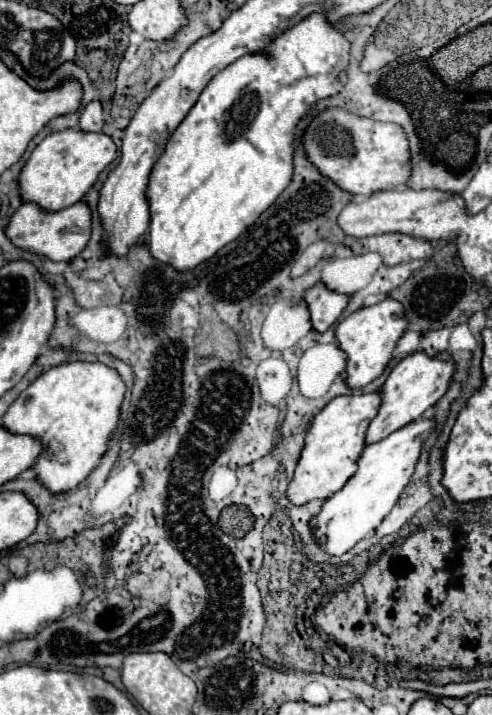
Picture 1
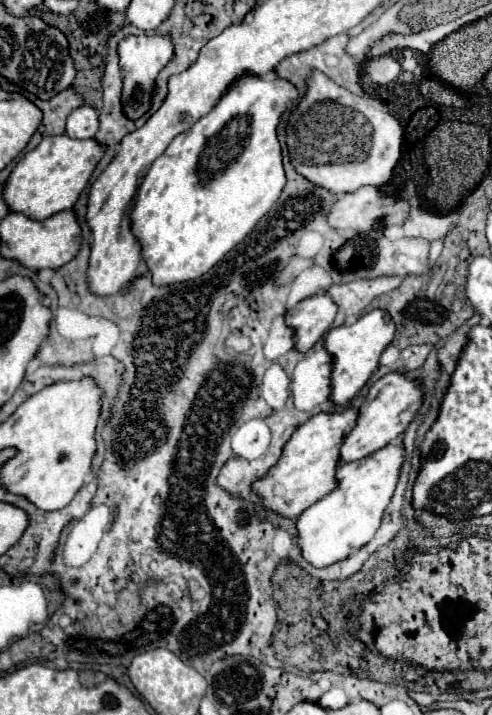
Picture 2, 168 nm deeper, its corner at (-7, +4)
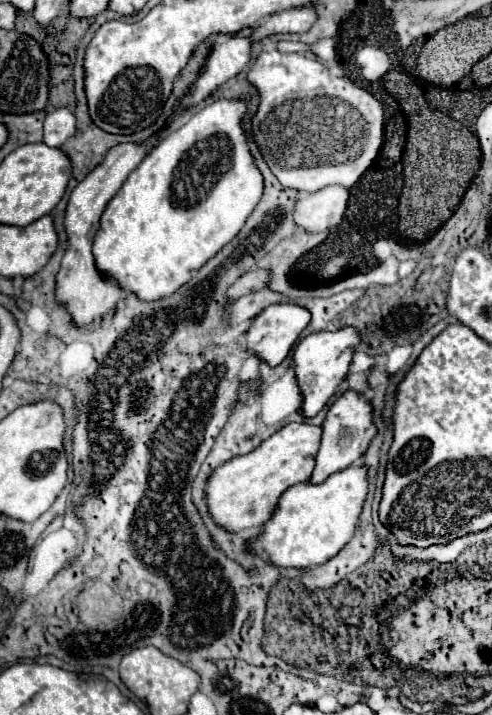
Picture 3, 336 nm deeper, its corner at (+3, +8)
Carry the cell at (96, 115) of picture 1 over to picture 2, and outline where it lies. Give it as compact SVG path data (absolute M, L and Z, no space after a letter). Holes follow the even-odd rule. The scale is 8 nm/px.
M80 106L70 112L64 134L70 138L94 138L98 130L98 116L92 106Z

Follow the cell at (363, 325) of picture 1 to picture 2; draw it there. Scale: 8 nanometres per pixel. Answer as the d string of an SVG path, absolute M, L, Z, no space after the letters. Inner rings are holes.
M372 310L372 312L364 314L362 318L358 318L352 326L338 326L338 328L332 328L328 332L328 338L324 338L324 348L332 356L332 374L330 374L332 392L330 392L330 400L336 406L344 406L346 402L350 402L360 392L360 388L368 382L372 372L378 368L380 354L392 342L394 330L396 330L396 326L386 316L386 312Z

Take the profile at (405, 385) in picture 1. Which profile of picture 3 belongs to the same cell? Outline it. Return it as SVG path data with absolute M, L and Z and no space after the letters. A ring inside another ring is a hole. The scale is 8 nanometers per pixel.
M348 390L344 392L334 404L332 408L328 410L326 414L326 420L322 424L322 444L320 444L320 450L316 454L316 468L312 472L312 478L310 482L318 484L322 480L326 480L330 474L338 472L338 470L344 470L348 466L352 466L354 462L358 462L366 448L370 446L372 438L376 436L376 426L372 422L372 402L366 400L360 392L354 392L354 390Z

